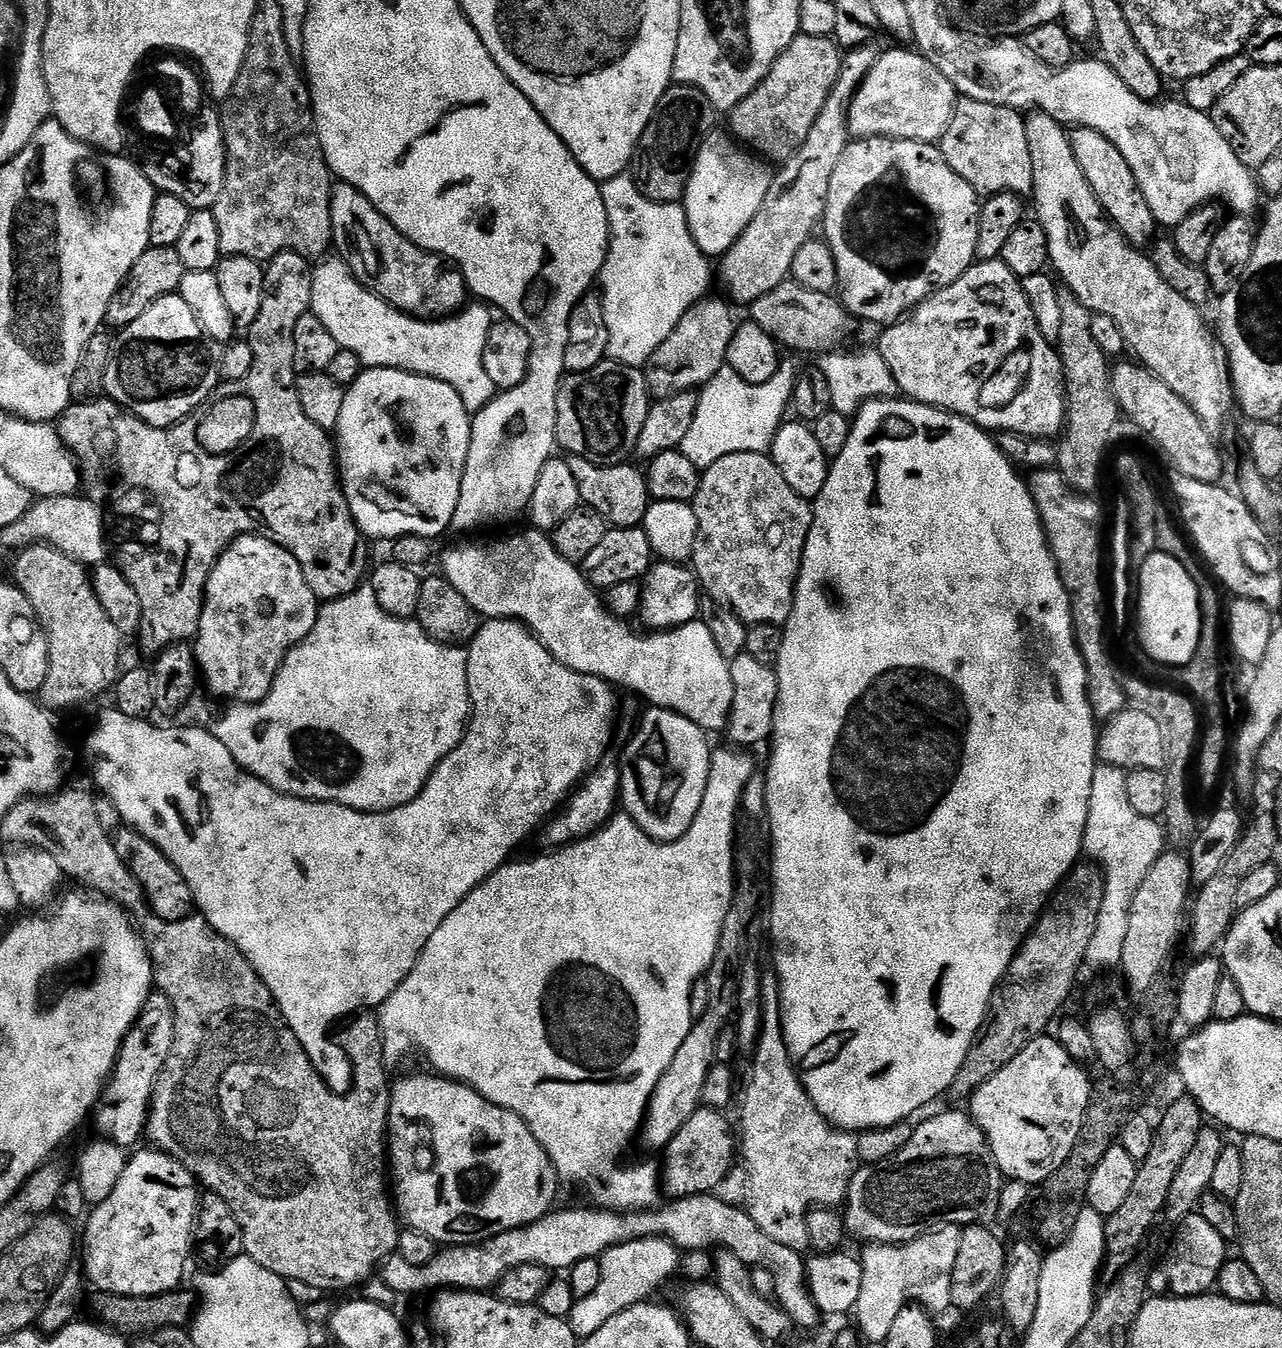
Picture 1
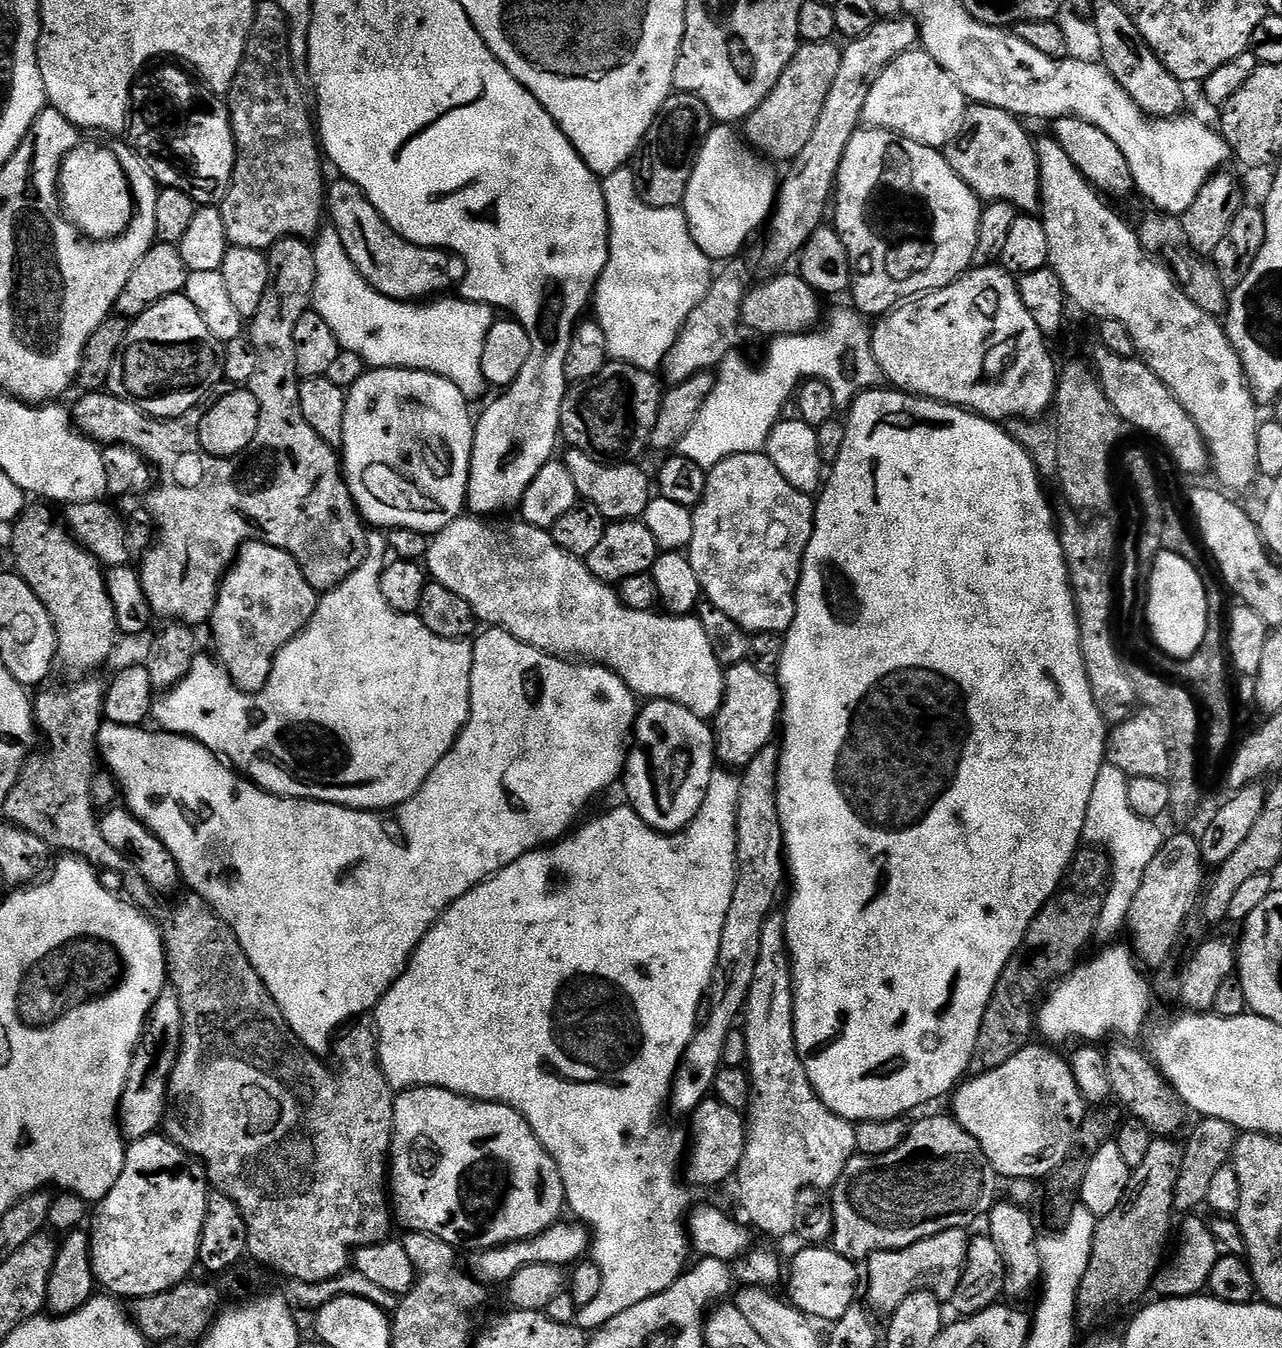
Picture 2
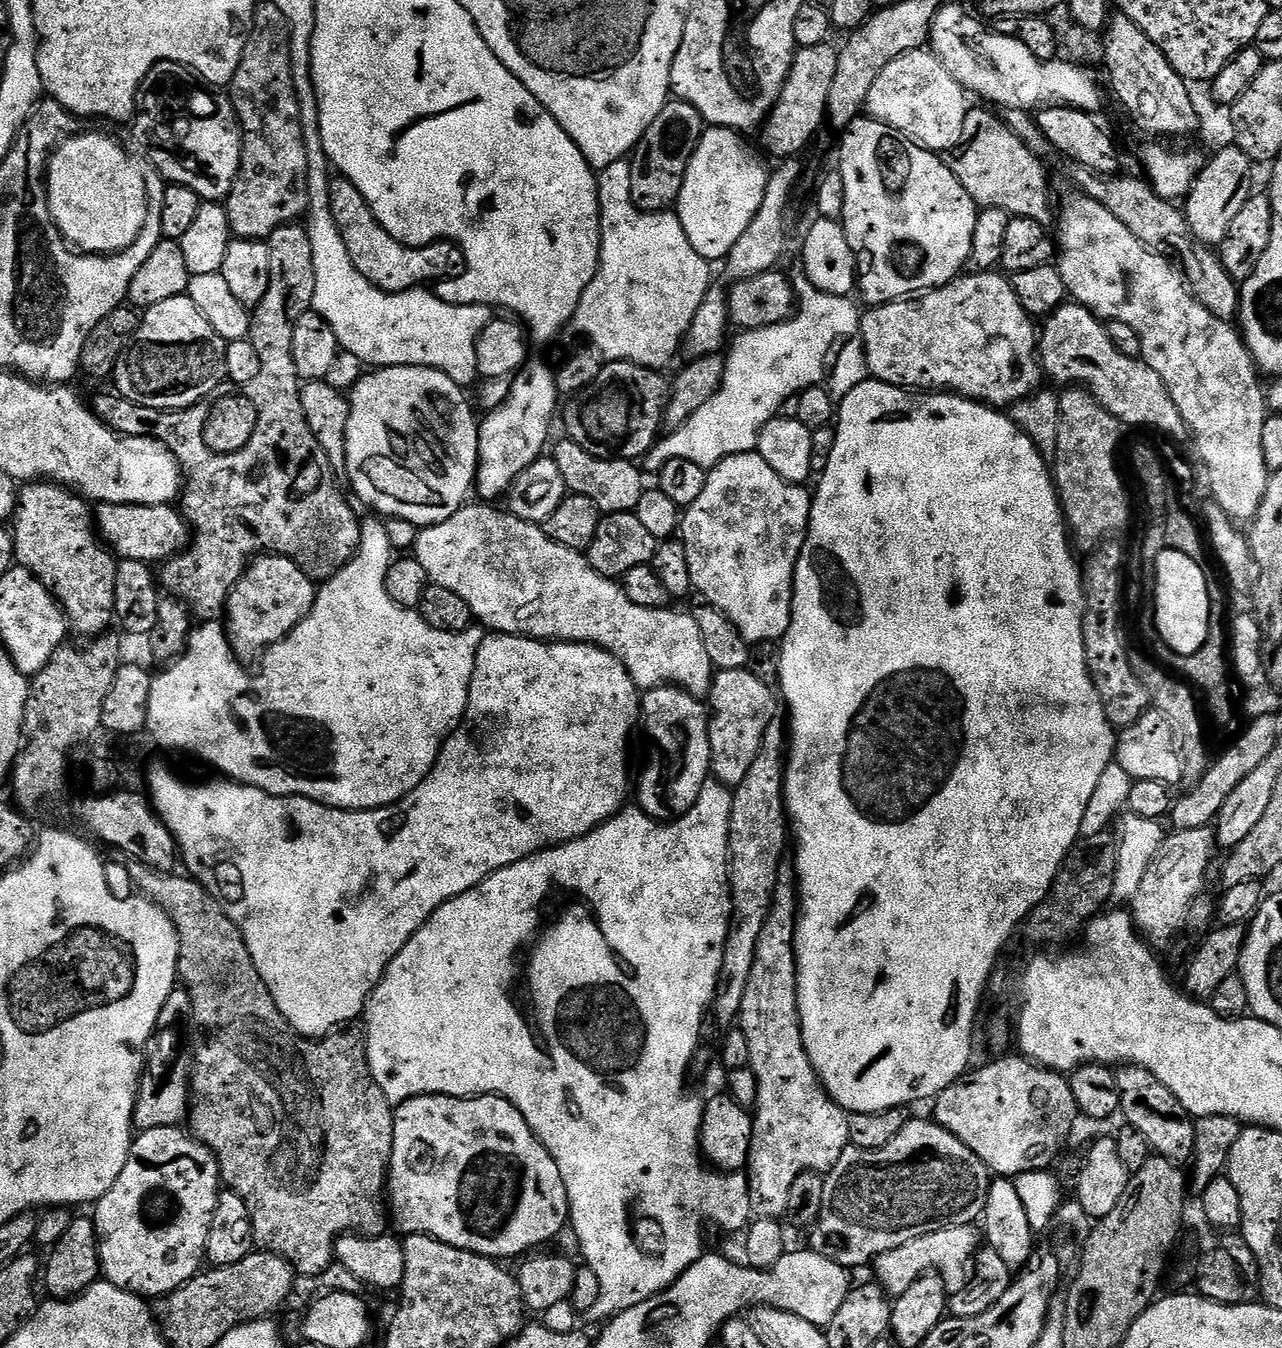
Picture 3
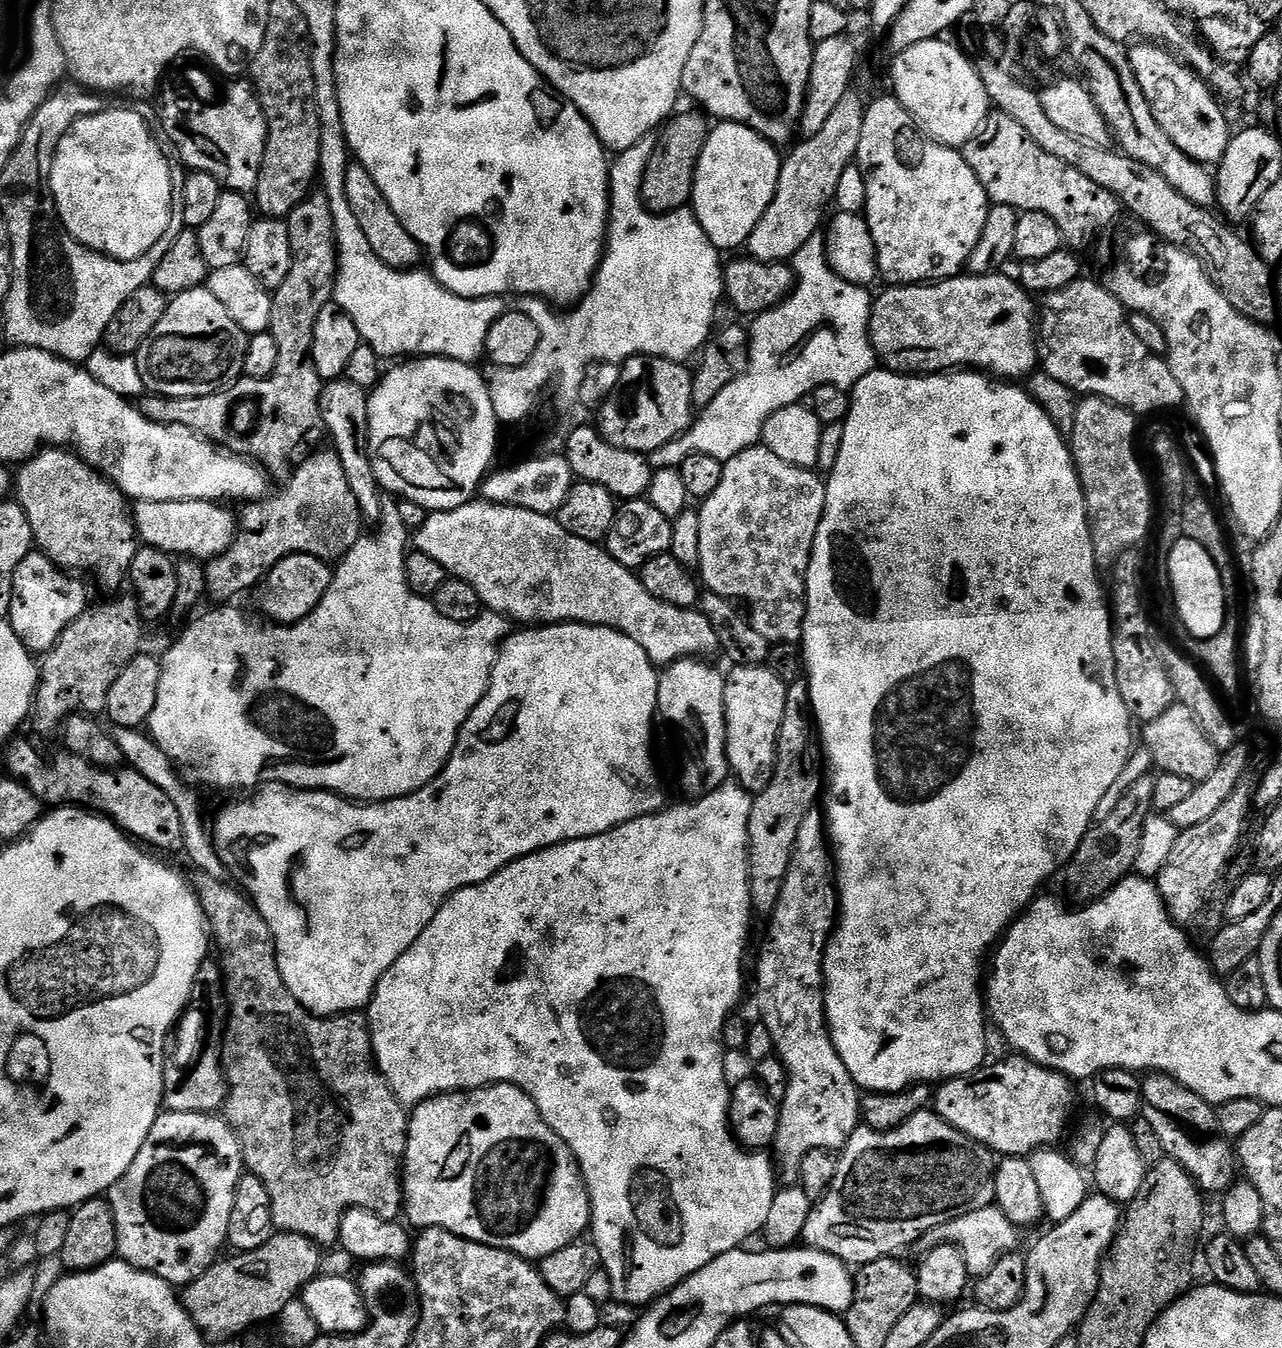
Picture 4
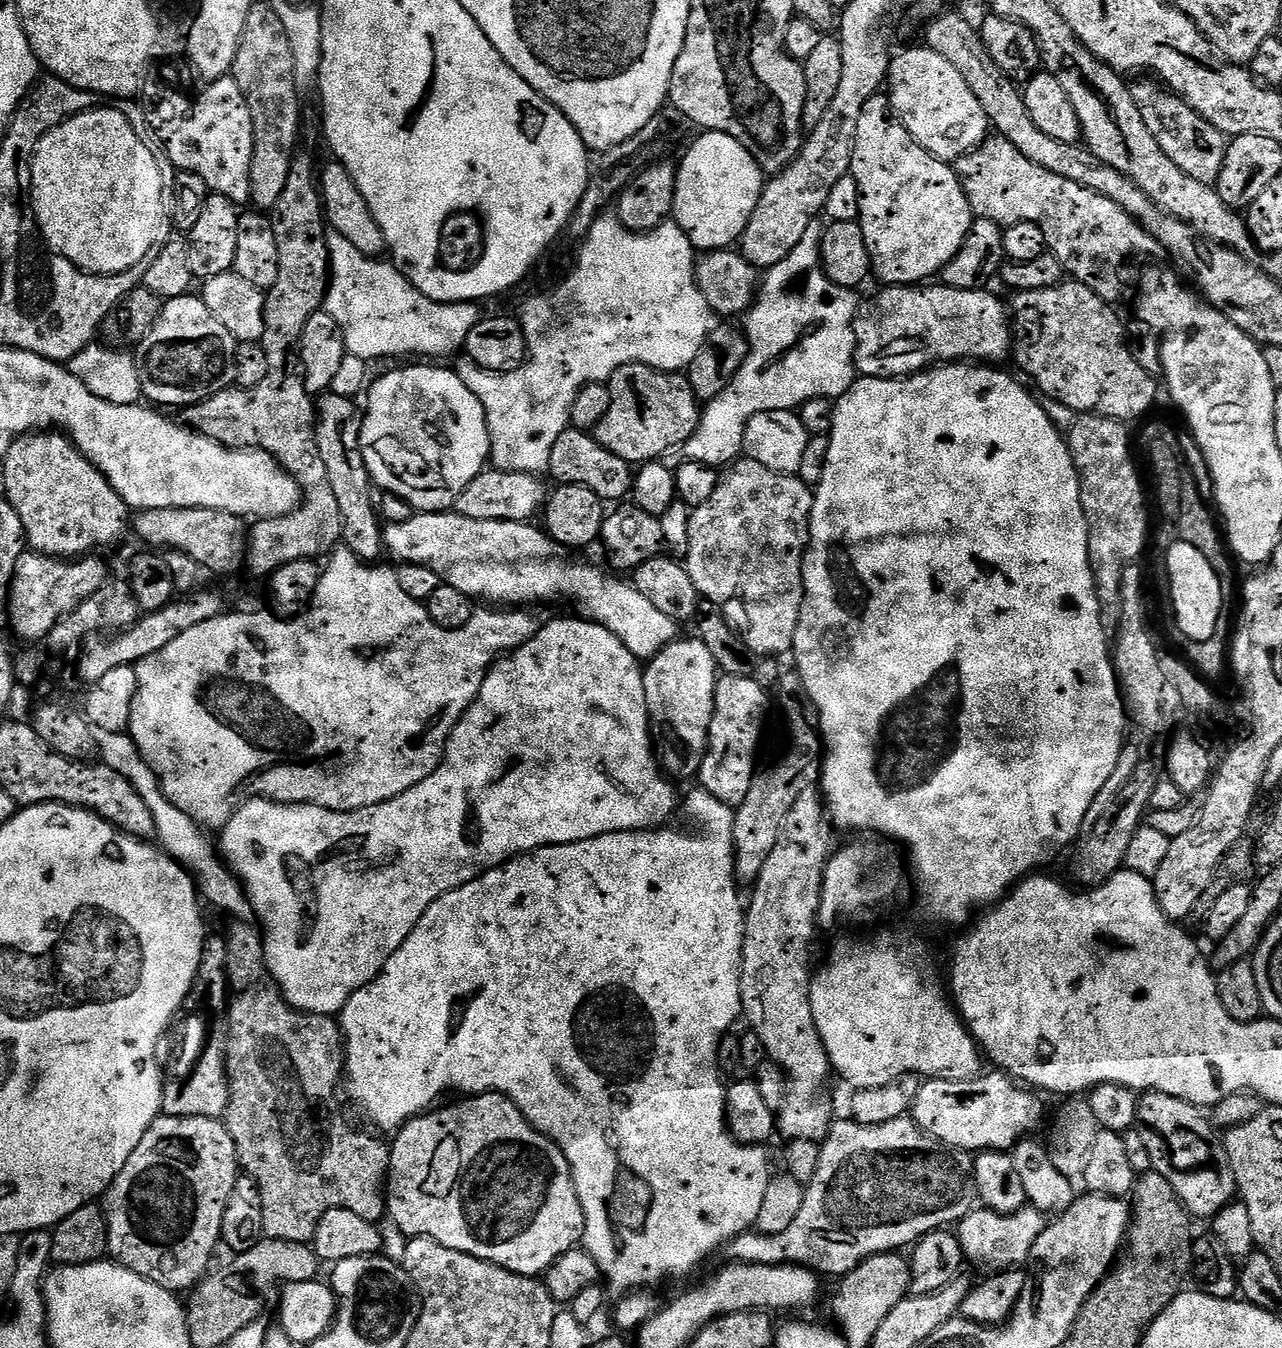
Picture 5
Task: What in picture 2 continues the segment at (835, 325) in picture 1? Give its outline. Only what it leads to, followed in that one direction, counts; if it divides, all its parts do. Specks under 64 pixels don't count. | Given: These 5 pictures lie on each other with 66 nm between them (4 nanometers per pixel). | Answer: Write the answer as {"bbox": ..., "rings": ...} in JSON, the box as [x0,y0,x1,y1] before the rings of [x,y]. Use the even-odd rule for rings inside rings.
{"bbox":[740,274,821,338],"rings":[[[772,274],[769,280],[761,282],[757,288],[749,287],[744,293],[744,300],[740,304],[740,318],[745,329],[757,332],[760,336],[775,338],[777,336],[799,337],[799,332],[808,334],[812,329],[821,323],[820,319],[820,300],[817,291],[803,279],[800,274],[794,276],[780,276],[784,274]]]}

